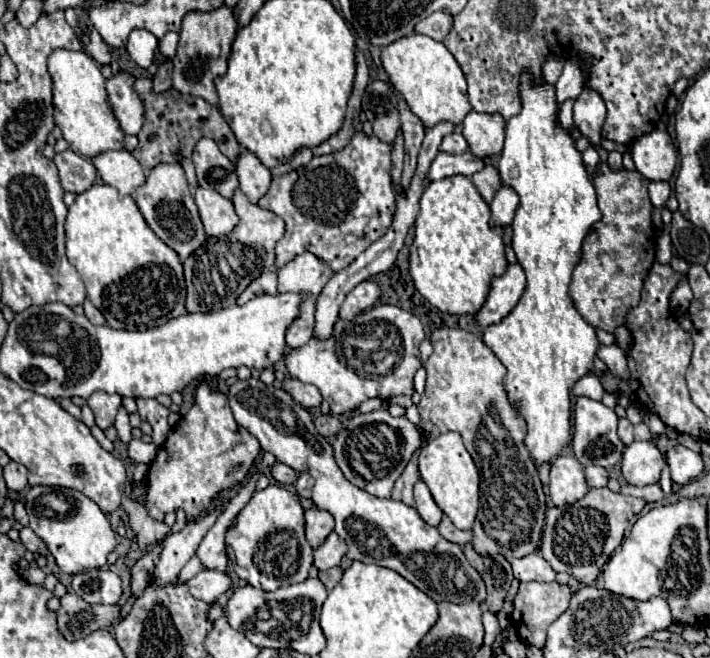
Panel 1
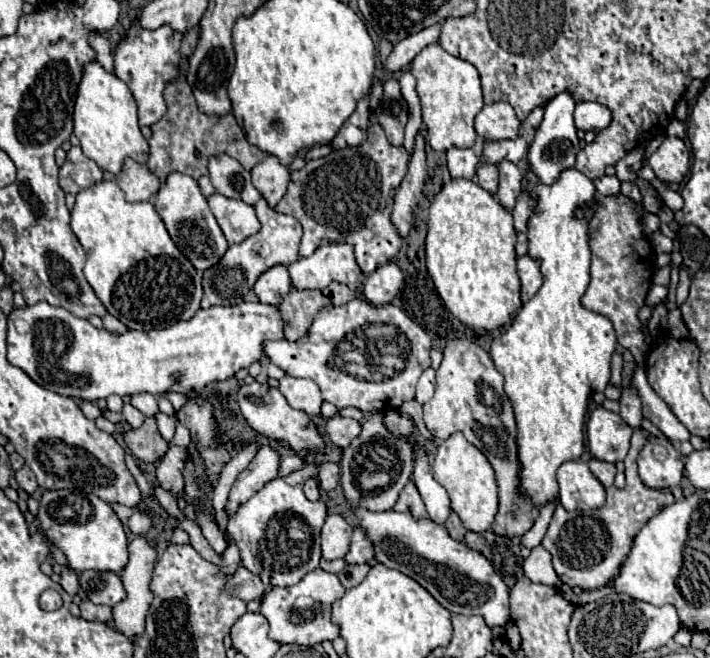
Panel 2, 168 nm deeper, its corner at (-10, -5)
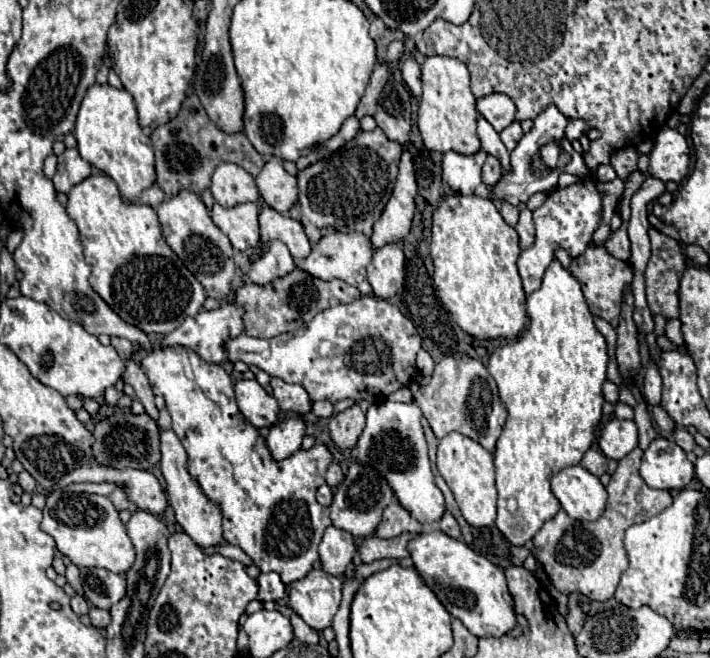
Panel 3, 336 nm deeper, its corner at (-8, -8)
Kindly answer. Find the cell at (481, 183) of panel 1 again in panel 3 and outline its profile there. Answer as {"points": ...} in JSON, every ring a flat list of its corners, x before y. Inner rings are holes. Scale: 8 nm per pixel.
{"points":[[488,154,486,164,484,164,484,168,482,168,482,182,484,182,486,186,494,186,500,178,502,178,502,166,500,166,500,162,498,162,494,156]]}

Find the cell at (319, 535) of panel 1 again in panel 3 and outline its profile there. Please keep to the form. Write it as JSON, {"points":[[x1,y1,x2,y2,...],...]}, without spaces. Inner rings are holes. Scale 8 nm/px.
{"points":[[328,526,320,542,320,562,322,570,332,576,342,576,352,564,352,554,356,552,356,540,352,534]]}

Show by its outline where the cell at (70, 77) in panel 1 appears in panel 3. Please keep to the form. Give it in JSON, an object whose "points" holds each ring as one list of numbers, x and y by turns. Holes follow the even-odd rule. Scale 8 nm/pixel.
{"points":[[94,84,92,88,88,88,76,118,74,136,78,140,80,156,104,174,108,174,118,184,120,196,126,202,138,200,140,194,154,184,154,150,150,138,142,132,138,124,134,98,126,90,118,90,108,84]]}

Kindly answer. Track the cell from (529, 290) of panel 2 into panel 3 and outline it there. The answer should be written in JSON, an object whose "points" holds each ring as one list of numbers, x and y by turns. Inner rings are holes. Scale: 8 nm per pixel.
{"points":[[582,180,566,188,554,188,548,200,534,210,534,224,536,224,534,244,522,250,518,258,518,270,524,284,524,292,532,294,534,290,540,288,544,270,554,260,556,248,564,248,572,258,580,256,588,248,592,240,592,232,598,228,600,220,602,220,602,196,594,180]]}

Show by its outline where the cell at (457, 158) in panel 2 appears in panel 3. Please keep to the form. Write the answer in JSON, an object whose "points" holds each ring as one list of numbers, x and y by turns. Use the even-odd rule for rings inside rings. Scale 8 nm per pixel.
{"points":[[480,150,472,156,464,156,458,152,446,152,442,162,442,180,456,194,472,194,476,186,482,184,482,164,486,152]]}

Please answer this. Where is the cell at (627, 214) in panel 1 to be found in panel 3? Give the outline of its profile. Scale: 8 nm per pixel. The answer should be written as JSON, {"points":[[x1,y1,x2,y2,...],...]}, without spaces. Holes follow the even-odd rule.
{"points":[[590,244,584,254,580,254,578,258,572,260,570,270,572,270,572,276,580,282,580,288,584,292,584,298,586,298,590,312,594,316,608,320,616,328,618,320,620,320,620,306,622,306,622,298,624,298,624,288,632,282,630,264,610,256,604,246]]}

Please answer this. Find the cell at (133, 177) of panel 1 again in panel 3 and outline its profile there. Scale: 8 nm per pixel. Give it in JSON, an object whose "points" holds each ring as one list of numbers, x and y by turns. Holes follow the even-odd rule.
{"points":[[152,186,152,188,148,188,148,190,144,190,142,192,142,196,140,196,140,202,142,204,148,204,148,206,152,206,152,208,156,208,160,202,164,202,166,200,166,196,164,196,164,192,158,188,158,186]]}

